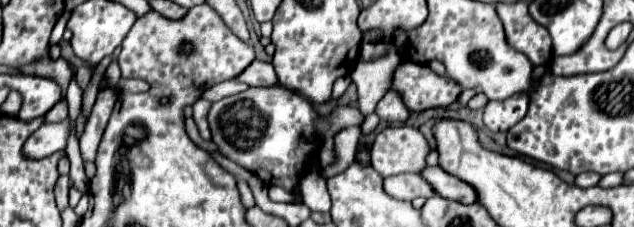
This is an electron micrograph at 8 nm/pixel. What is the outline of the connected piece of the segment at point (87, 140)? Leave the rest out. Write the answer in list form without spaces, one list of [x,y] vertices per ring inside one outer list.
[[[106,88],[98,92],[96,104],[92,108],[92,114],[88,118],[86,130],[80,138],[80,152],[82,152],[82,160],[84,162],[94,162],[96,160],[96,152],[98,152],[98,144],[100,138],[104,134],[104,128],[108,124],[108,118],[112,114],[112,108],[118,100],[118,92],[114,88]]]

